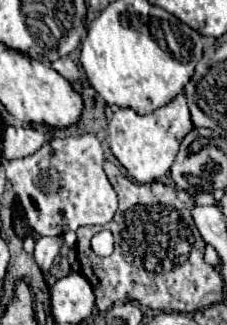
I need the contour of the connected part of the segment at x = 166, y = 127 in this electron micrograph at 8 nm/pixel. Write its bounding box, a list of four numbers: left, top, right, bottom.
[107,94,193,184]

